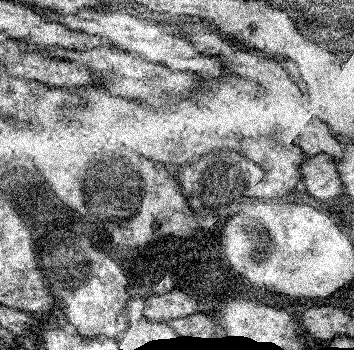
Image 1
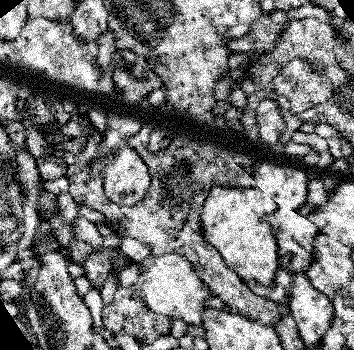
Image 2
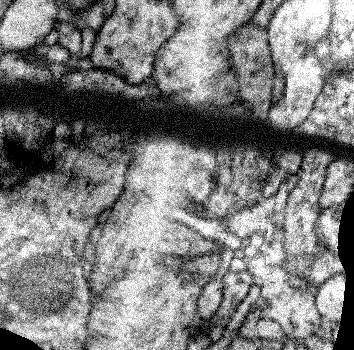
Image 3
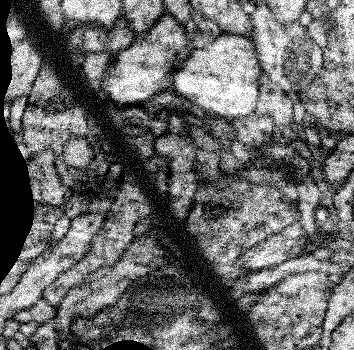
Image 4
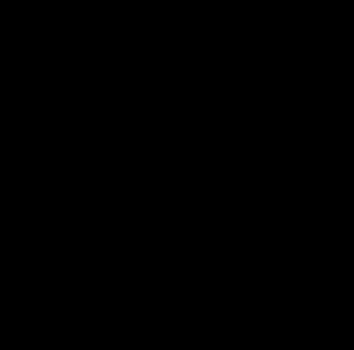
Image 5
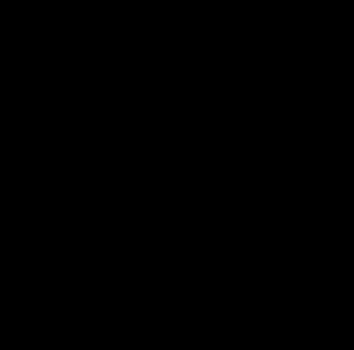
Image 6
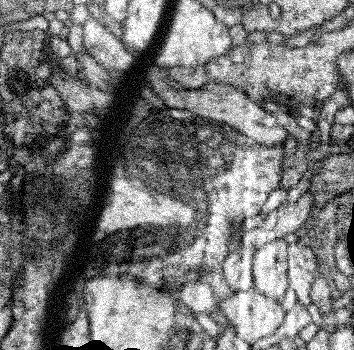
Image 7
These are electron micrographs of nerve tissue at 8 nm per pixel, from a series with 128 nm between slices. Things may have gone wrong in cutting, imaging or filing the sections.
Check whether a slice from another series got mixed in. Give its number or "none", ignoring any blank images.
1

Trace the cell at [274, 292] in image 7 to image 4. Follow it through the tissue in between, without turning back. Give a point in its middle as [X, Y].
[285, 323]

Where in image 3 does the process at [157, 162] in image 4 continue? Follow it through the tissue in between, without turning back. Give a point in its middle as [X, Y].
[41, 285]

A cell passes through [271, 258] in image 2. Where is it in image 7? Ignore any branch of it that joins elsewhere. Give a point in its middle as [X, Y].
[187, 37]

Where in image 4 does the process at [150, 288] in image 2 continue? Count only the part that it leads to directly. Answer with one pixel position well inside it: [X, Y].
[287, 55]

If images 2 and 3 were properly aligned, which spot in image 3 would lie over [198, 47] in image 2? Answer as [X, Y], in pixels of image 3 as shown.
[39, 226]

